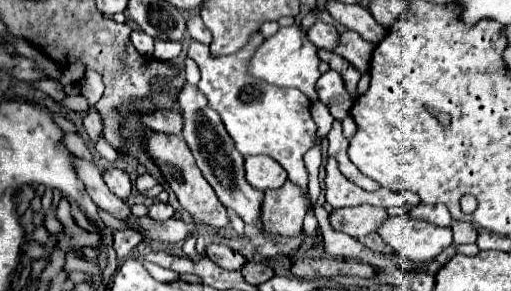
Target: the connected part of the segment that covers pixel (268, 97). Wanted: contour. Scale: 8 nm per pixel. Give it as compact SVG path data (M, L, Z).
M258 31L252 33L248 43L238 53L228 57L212 57L206 43L192 39L188 45L188 57L198 63L202 73L198 89L206 95L208 105L220 115L226 131L236 143L236 149L242 155L270 155L288 171L290 181L300 183L300 187L306 189L308 171L302 157L316 145L316 123L310 115L310 101L300 89L282 89L248 73L250 57L262 41L264 35Z

